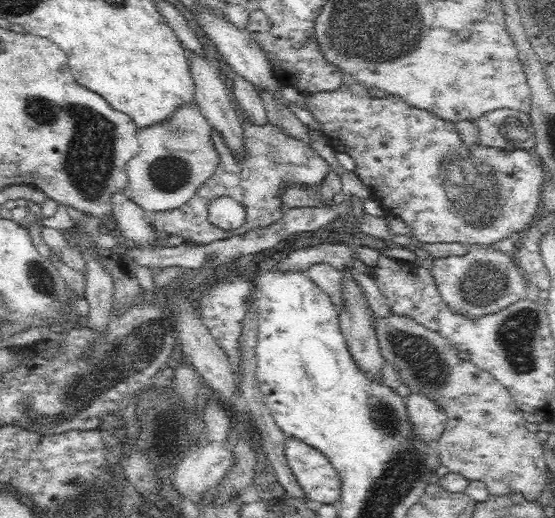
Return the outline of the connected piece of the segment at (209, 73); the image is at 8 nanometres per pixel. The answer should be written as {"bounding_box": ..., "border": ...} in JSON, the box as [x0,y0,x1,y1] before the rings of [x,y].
{"bounding_box":[188,54,244,161],"border":[[[192,54],[188,58],[190,60],[191,76],[195,83],[193,101],[199,105],[201,114],[206,117],[212,129],[218,130],[224,136],[226,146],[235,155],[234,161],[243,160],[241,159],[241,156],[244,155],[244,150],[242,150],[242,145],[244,145],[242,117],[236,116],[235,105],[231,102],[230,96],[228,96],[229,92],[226,91],[226,87],[222,83],[216,60],[200,56],[200,54]]]}

